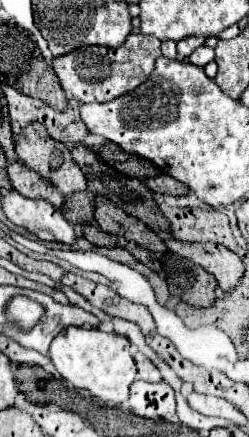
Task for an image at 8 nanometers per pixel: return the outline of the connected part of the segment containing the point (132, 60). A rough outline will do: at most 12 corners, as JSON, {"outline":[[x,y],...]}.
{"outline":[[129,35],[117,49],[53,59],[61,87],[107,103],[149,79],[161,41]]}

